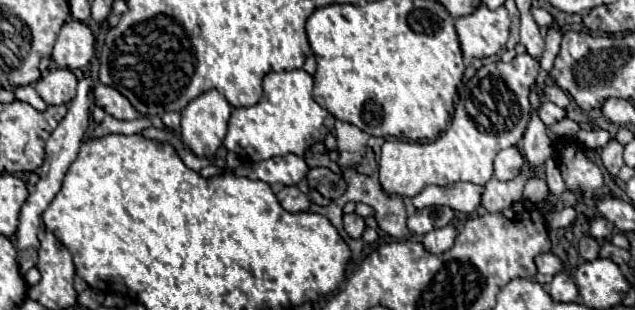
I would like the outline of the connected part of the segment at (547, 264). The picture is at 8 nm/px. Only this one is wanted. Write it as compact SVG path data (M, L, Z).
M553 252L537 256L535 264L537 264L537 276L535 276L535 280L539 284L543 284L543 286L547 286L549 280L553 280L553 276L563 270L563 260L557 254L553 254Z

